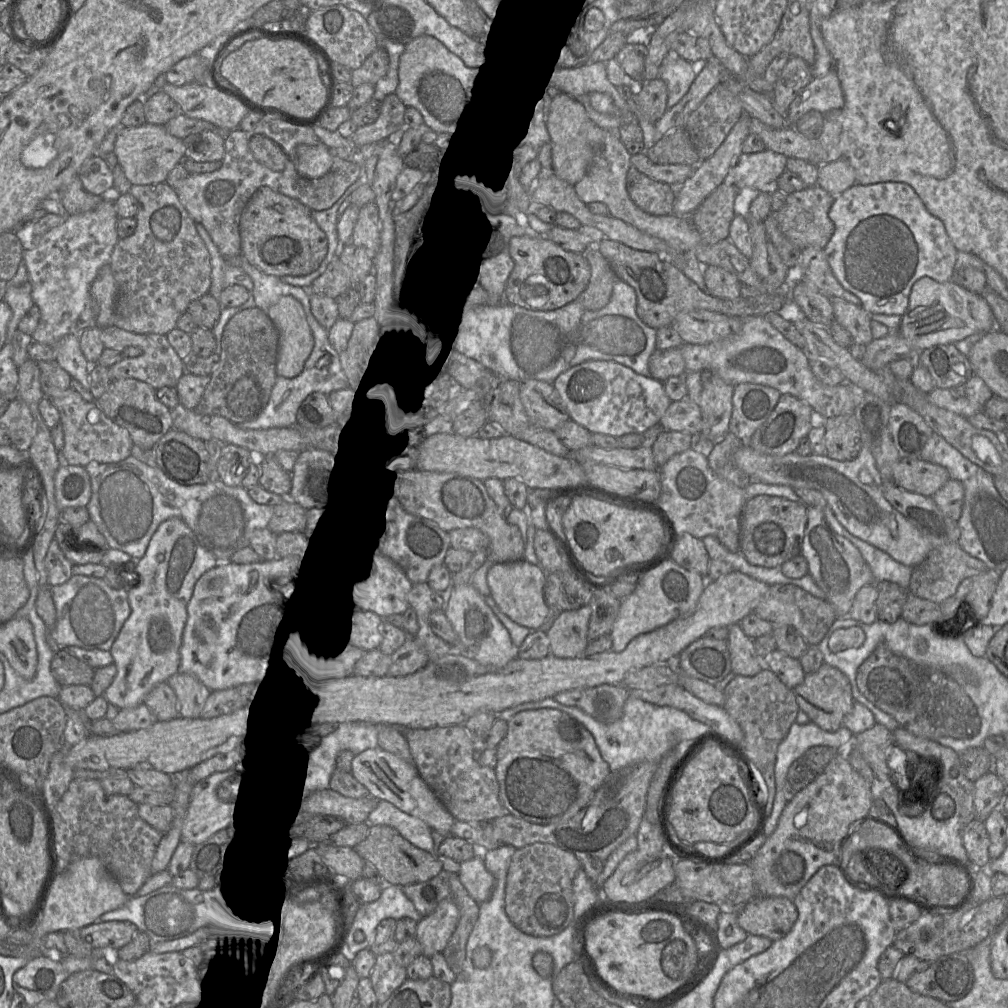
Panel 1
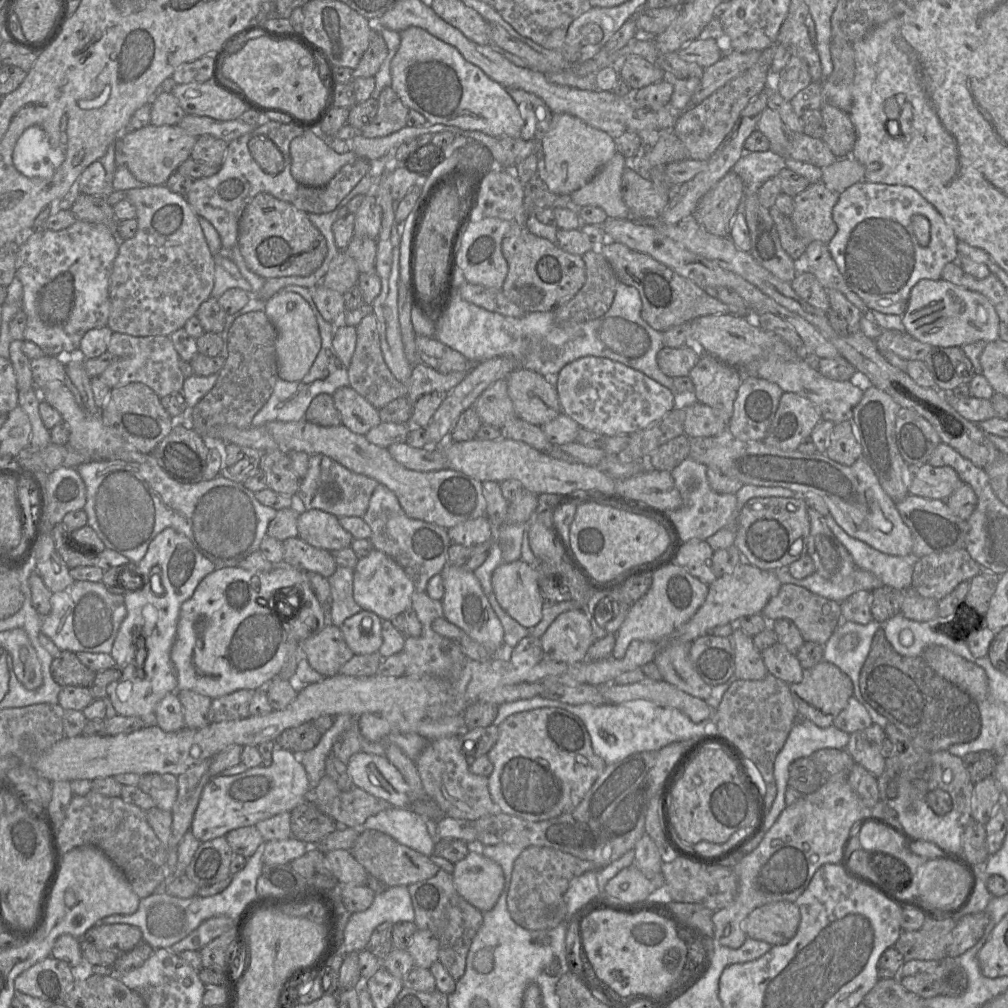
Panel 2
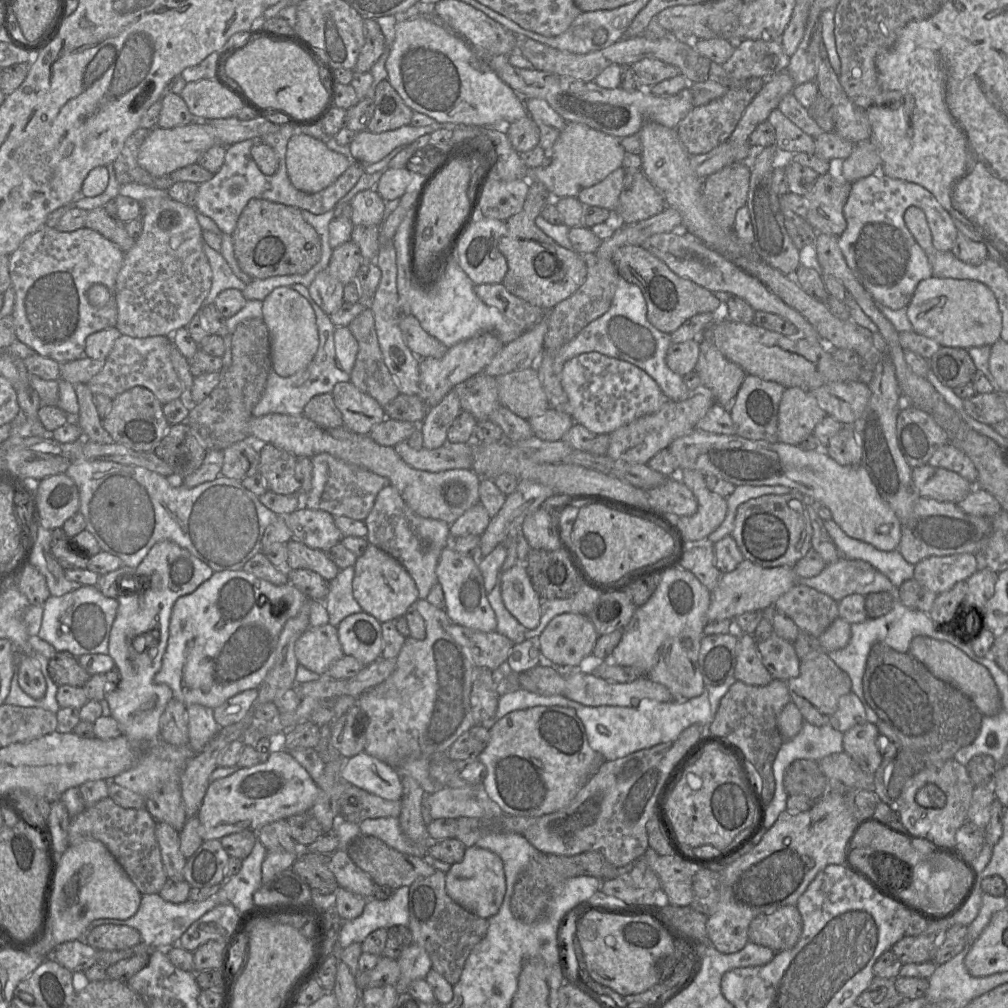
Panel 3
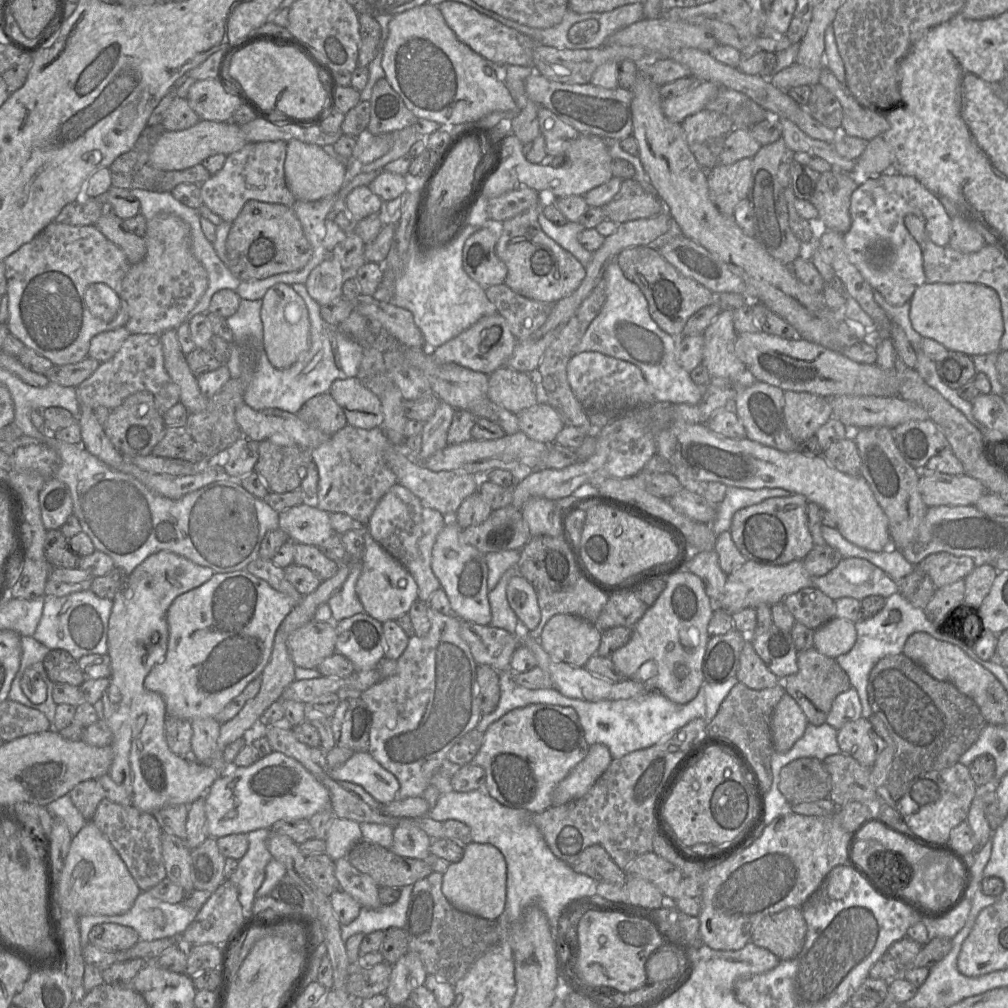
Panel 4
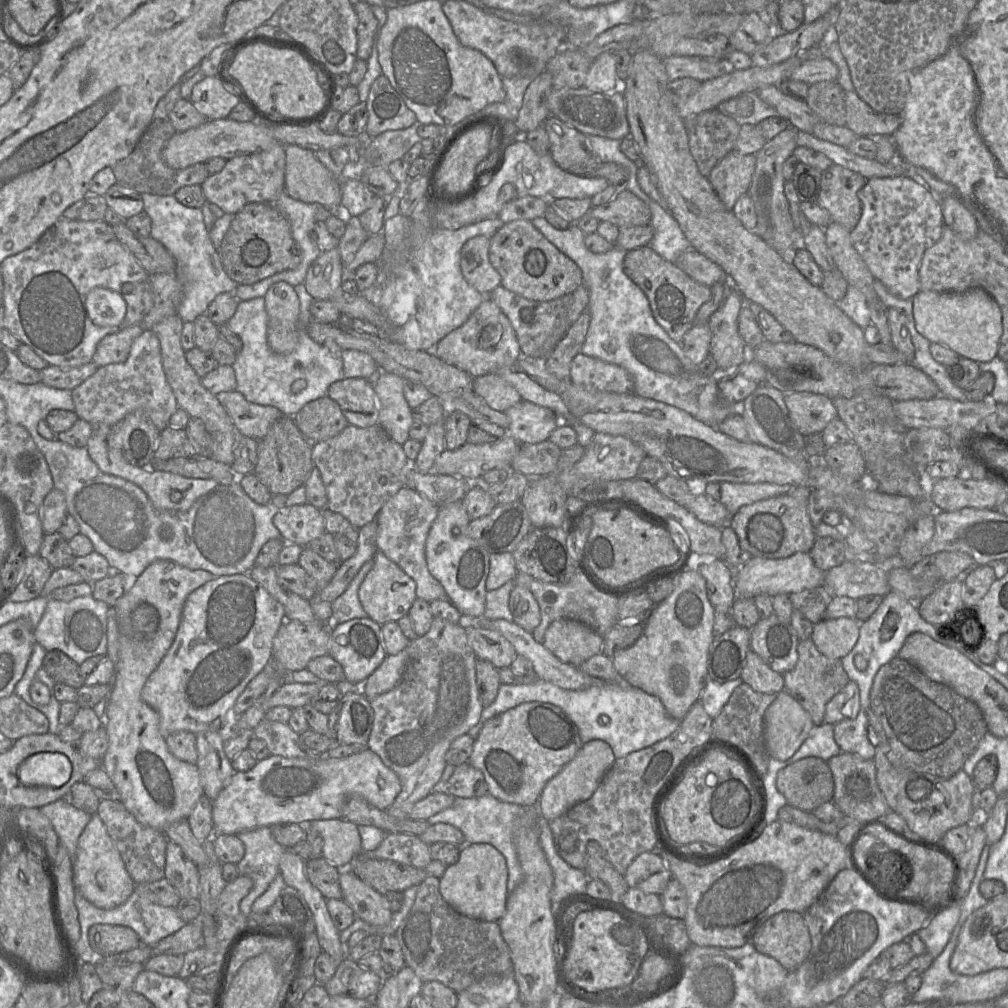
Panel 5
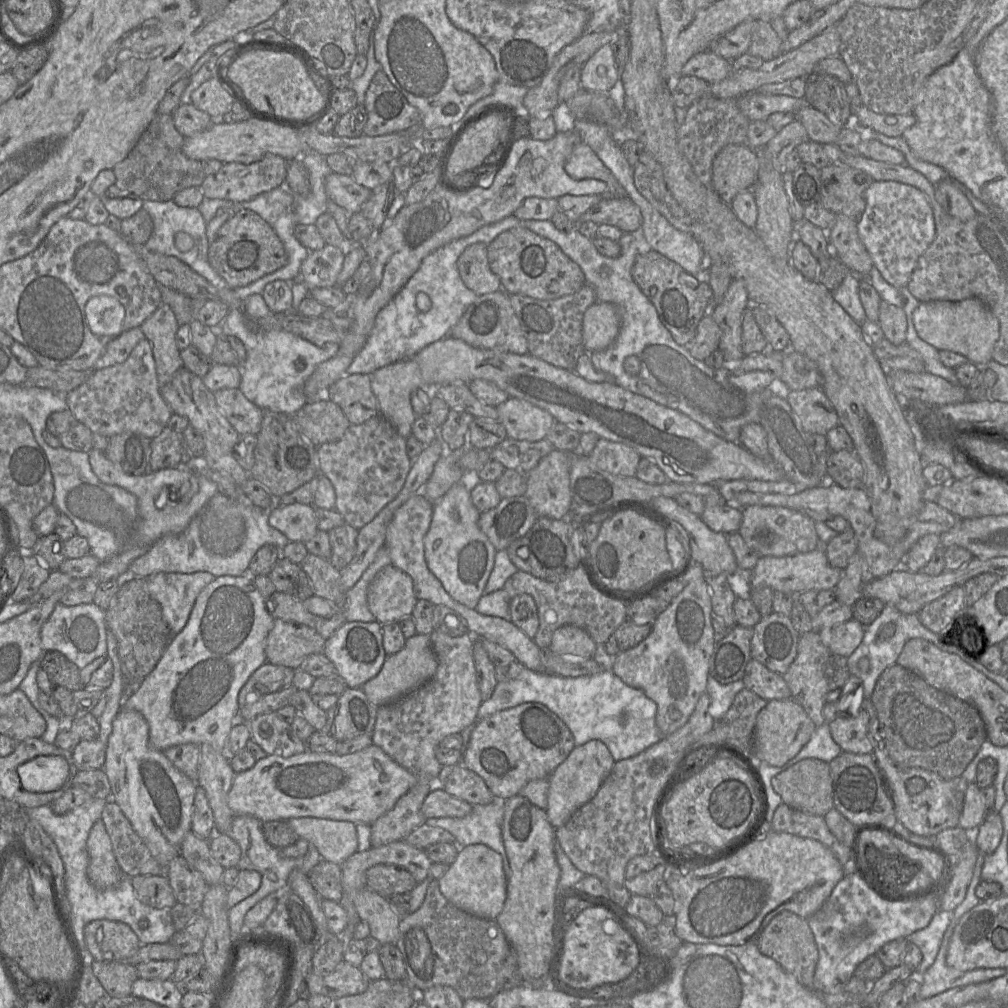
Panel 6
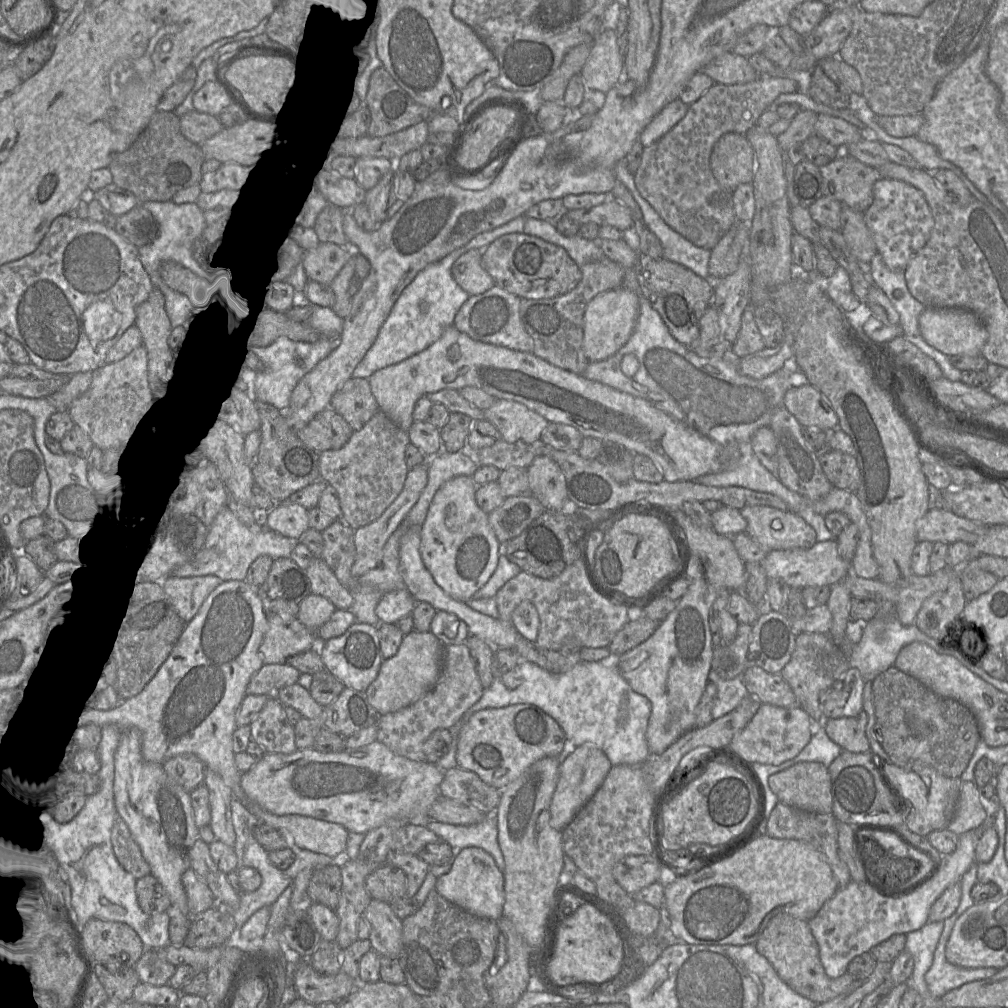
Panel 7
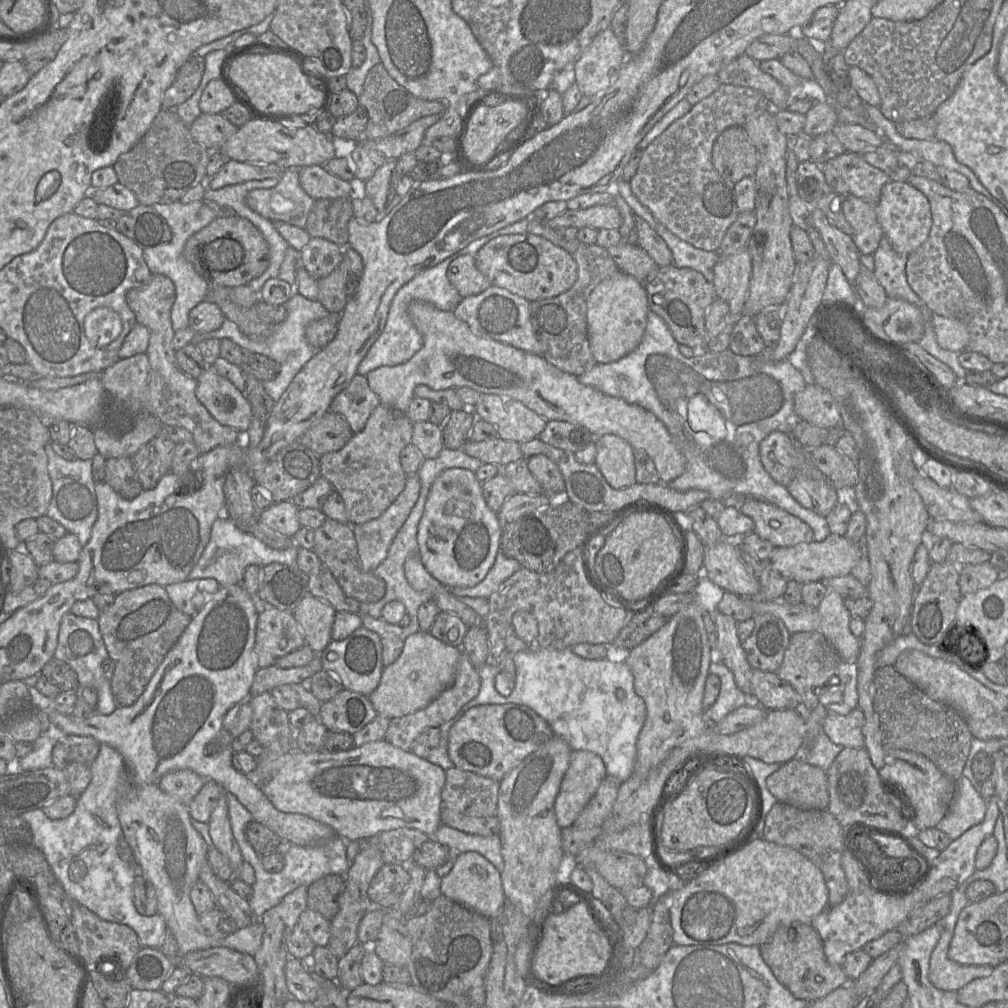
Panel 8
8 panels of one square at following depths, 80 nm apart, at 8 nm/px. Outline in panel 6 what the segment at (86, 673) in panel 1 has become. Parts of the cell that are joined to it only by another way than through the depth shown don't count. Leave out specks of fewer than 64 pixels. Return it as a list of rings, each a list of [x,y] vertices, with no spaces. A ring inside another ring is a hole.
[[[46,651],[40,657],[40,668],[53,684],[61,685],[71,692],[82,688],[80,669],[58,651]]]

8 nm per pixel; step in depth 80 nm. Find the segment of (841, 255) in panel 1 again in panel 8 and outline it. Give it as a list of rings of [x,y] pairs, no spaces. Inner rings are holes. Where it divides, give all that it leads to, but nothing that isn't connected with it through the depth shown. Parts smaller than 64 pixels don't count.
[[[889,181],[882,190],[879,202],[875,205],[877,220],[884,236],[893,249],[908,256],[918,249],[928,238],[932,226],[932,214],[928,199],[908,182]]]

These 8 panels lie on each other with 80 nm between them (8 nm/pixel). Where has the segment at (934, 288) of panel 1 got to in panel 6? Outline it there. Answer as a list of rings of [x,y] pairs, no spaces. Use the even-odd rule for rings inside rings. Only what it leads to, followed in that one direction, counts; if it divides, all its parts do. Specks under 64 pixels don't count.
[[[977,298],[921,302],[913,312],[913,324],[918,336],[938,351],[948,350],[961,354],[975,365],[992,360],[993,349],[1000,334],[998,319]]]

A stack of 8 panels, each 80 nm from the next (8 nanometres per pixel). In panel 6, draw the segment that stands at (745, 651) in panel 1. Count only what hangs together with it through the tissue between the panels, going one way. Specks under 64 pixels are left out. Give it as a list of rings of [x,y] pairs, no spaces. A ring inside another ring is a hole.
[[[753,658],[748,662],[742,680],[745,688],[767,701],[791,698],[783,675],[769,670]]]

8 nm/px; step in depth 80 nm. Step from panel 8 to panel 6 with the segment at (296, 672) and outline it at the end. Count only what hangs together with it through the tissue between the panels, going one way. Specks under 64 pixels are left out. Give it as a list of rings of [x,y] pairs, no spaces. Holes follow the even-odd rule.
[[[264,663],[247,680],[238,695],[240,709],[253,697],[278,692],[292,685],[295,670],[289,667]]]

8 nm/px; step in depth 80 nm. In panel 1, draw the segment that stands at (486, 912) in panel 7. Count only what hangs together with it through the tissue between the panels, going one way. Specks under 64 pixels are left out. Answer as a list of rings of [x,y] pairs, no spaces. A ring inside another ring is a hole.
[[[473,857],[460,863],[458,876],[469,895],[478,904],[491,897],[496,880],[480,857]]]

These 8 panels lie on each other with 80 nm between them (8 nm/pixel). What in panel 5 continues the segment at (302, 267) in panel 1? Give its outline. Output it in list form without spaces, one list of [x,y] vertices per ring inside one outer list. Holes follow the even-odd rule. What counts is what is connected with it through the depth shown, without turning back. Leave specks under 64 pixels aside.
[[[269,203],[246,204],[233,217],[217,251],[226,274],[238,285],[251,285],[276,273],[296,268],[302,260],[288,220]]]

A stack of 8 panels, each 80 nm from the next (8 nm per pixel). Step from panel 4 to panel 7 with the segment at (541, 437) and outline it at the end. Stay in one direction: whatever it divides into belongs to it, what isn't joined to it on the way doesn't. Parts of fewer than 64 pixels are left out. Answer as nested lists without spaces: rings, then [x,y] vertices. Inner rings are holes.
[[[496,399],[490,408],[484,410],[484,417],[508,443],[540,444],[541,434],[549,424],[548,420],[522,403],[506,399]]]

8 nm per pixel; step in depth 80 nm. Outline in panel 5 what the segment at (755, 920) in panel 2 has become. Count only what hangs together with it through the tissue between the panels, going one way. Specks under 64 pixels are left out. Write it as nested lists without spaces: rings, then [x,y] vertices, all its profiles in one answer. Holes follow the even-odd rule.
[[[781,911],[768,918],[751,939],[755,949],[777,960],[788,972],[808,957],[811,938],[802,913]]]

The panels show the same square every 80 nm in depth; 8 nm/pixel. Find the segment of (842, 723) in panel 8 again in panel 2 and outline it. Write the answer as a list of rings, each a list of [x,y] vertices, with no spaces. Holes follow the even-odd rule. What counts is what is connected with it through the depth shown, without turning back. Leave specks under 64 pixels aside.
[[[873,723],[868,728],[850,734],[846,751],[855,764],[864,767],[875,777],[879,777],[886,769],[883,745],[887,736],[885,730]]]

